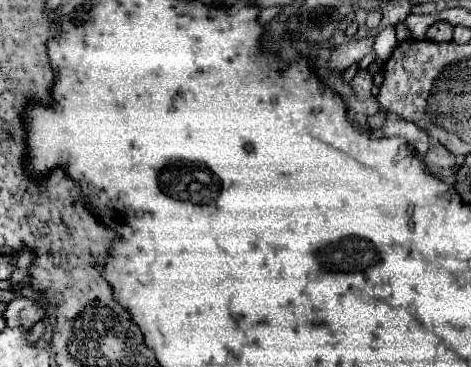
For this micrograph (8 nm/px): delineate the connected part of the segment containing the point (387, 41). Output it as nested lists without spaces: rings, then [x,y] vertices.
[[[391,25],[384,28],[376,37],[372,49],[376,54],[376,61],[388,59],[396,47],[396,30],[395,26]]]

